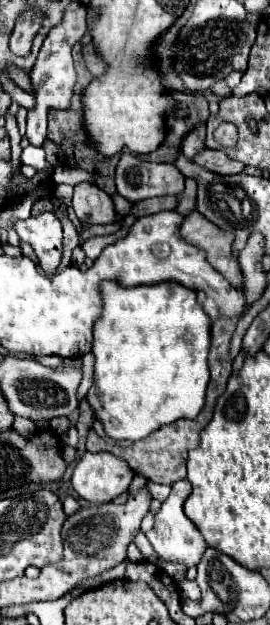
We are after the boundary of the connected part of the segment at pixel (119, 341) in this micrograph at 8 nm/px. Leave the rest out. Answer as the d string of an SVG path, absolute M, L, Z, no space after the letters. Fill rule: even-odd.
M110 279L110 281L104 281L104 283L102 283L102 297L106 297L106 301L104 301L104 311L102 311L102 317L98 319L98 325L96 325L96 329L94 329L92 353L94 353L94 357L96 357L96 369L94 369L94 385L92 385L92 387L90 387L90 391L88 391L88 401L90 401L90 405L92 405L92 409L94 409L96 417L104 423L106 433L108 433L110 437L114 437L114 439L132 439L132 441L138 441L138 439L142 439L142 437L148 437L148 435L152 433L152 429L158 429L160 425L168 425L170 421L176 421L176 419L194 419L194 417L198 417L198 413L200 413L200 411L202 411L202 407L204 407L204 391L206 391L206 385L208 385L208 379L210 379L210 369L208 369L208 353L210 353L210 327L212 327L212 321L210 321L210 317L206 315L204 307L198 303L198 297L196 297L194 289L188 289L188 287L184 287L184 285L176 283L176 281L154 283L154 285L132 285L132 287L128 287L128 285L122 285L120 281Z

